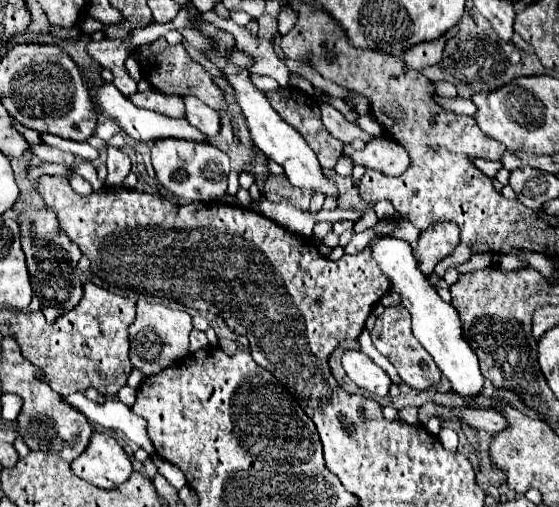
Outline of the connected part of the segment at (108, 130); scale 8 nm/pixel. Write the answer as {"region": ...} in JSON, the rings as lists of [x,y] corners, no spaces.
{"region":[[[104,120],[102,124],[98,124],[96,128],[96,136],[102,138],[102,140],[110,140],[114,134],[118,134],[120,128],[118,124],[114,124],[112,120]]]}

